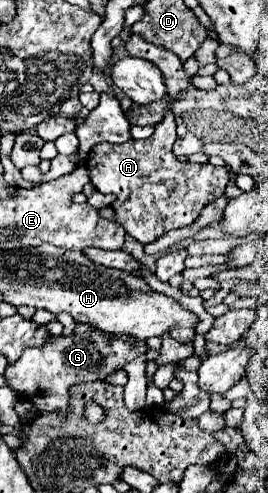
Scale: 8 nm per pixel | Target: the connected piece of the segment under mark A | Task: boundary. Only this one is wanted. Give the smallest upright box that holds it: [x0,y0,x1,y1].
[86,109,230,243]

